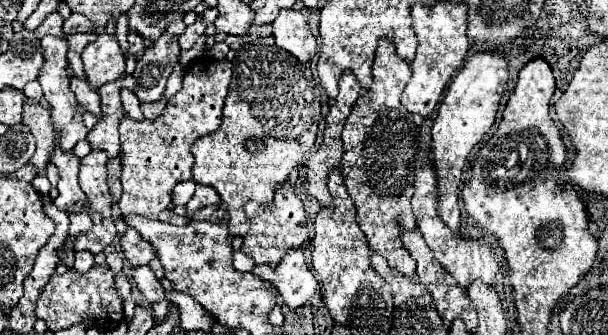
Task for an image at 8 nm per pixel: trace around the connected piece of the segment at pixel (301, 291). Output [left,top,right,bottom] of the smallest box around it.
[252,250,318,310]

